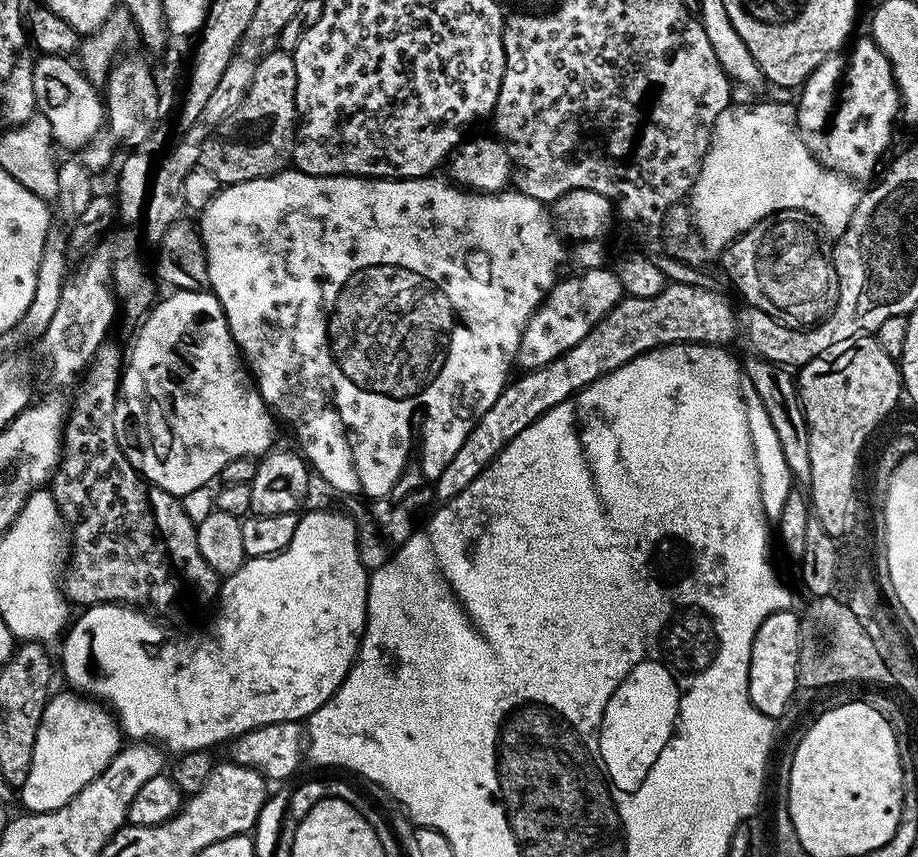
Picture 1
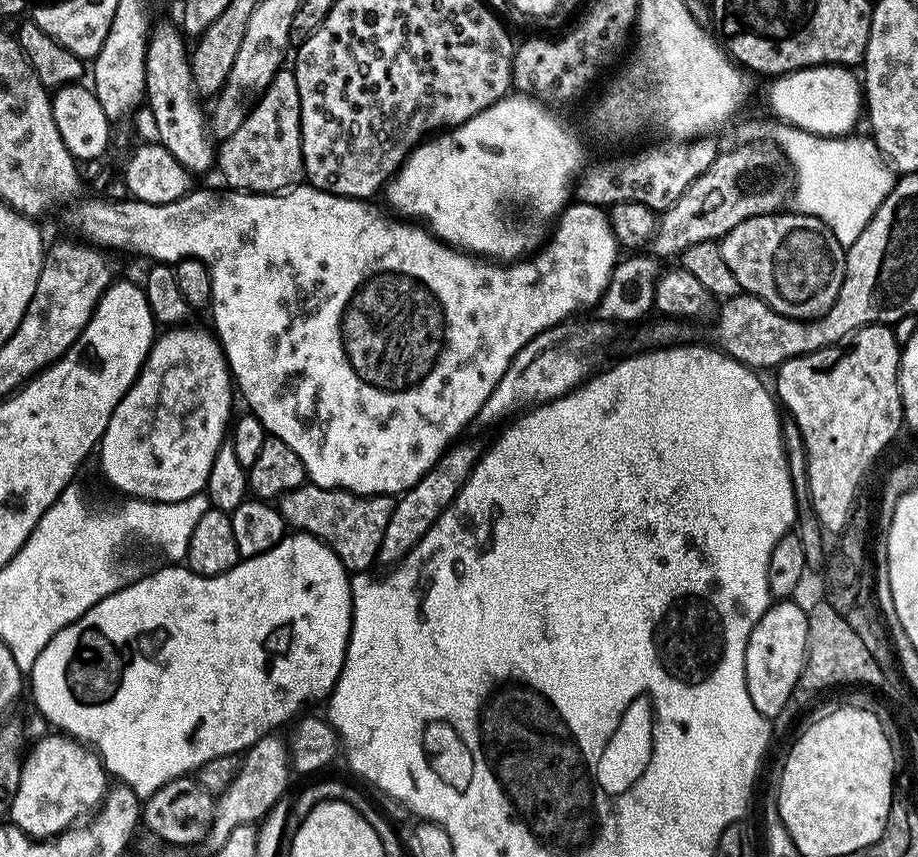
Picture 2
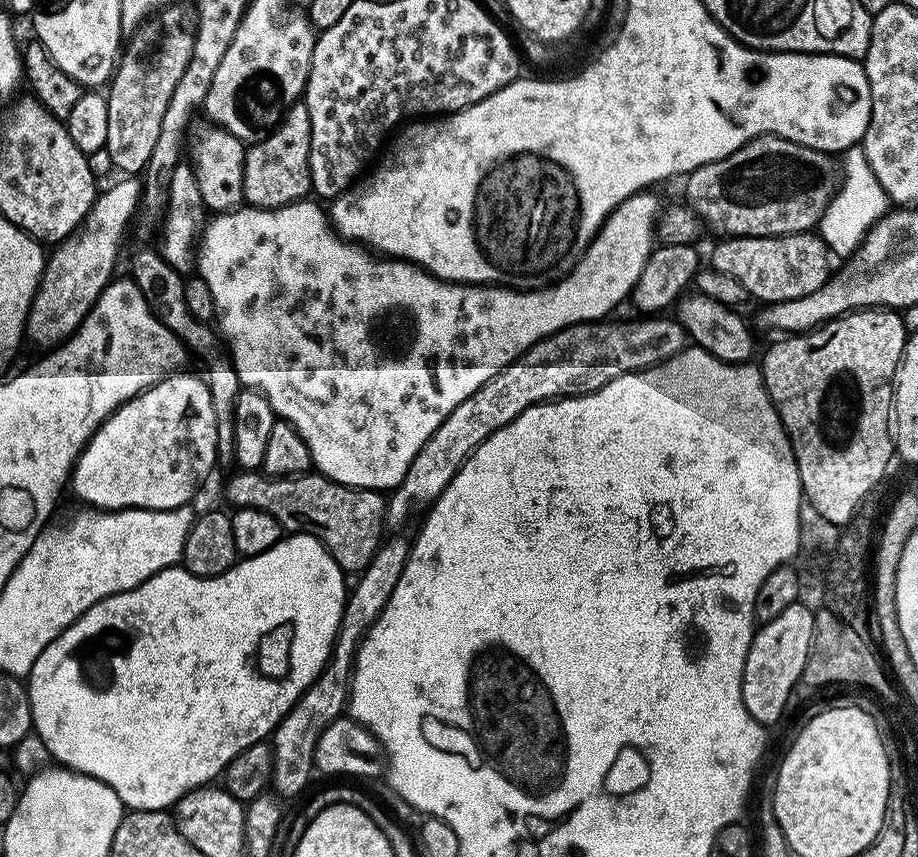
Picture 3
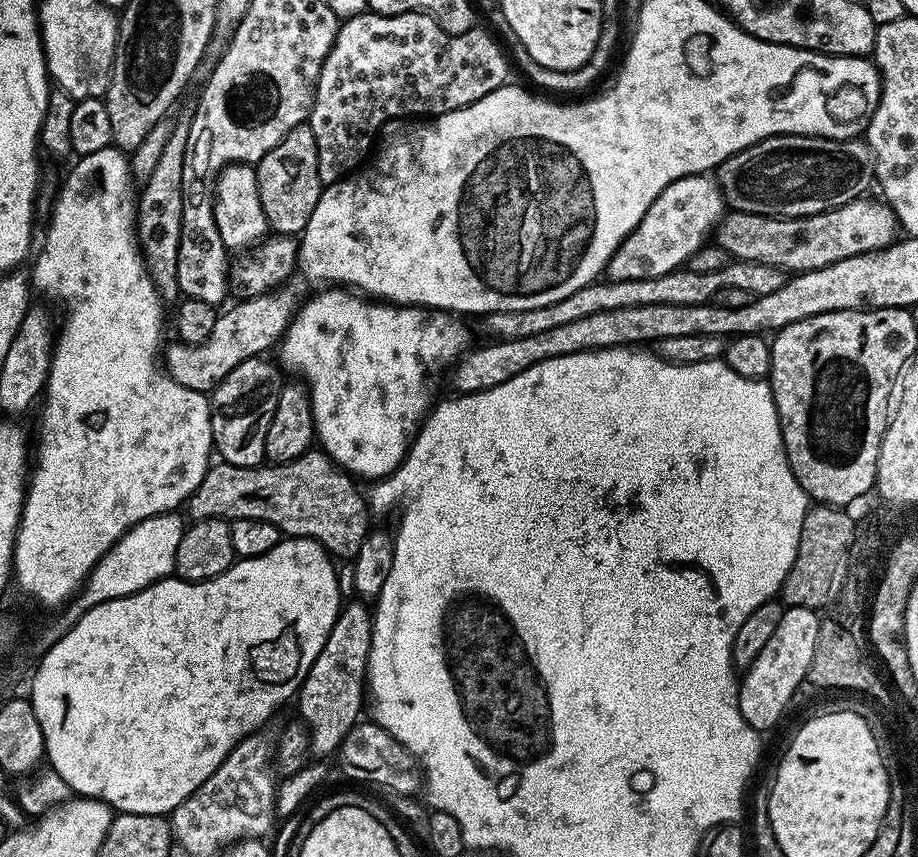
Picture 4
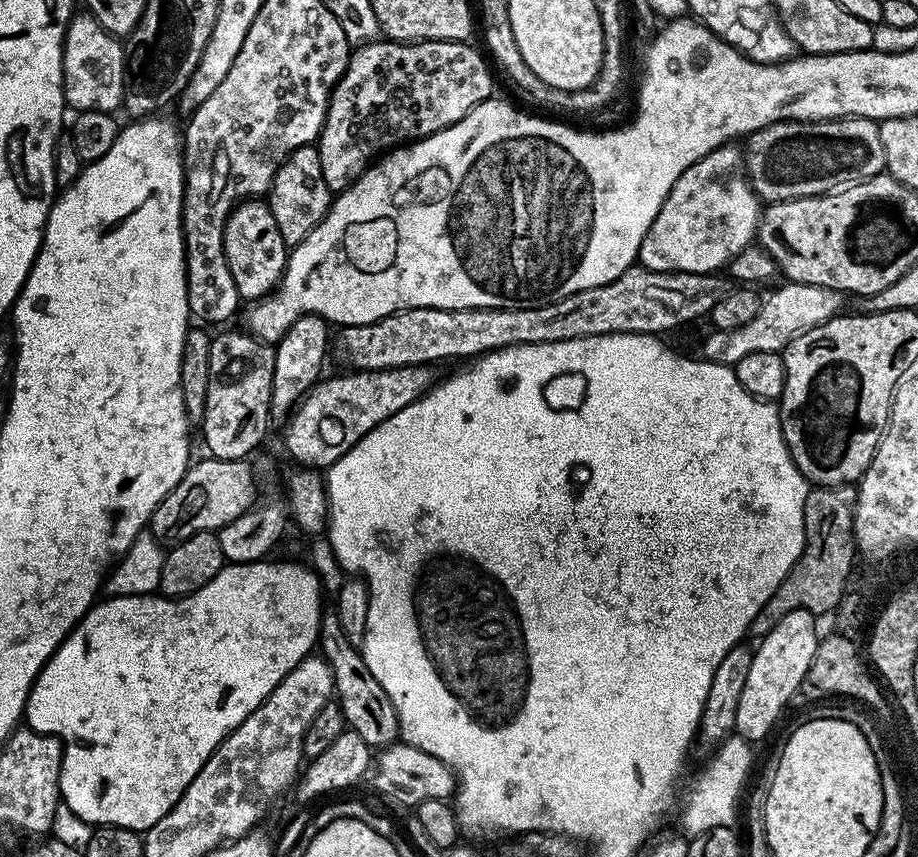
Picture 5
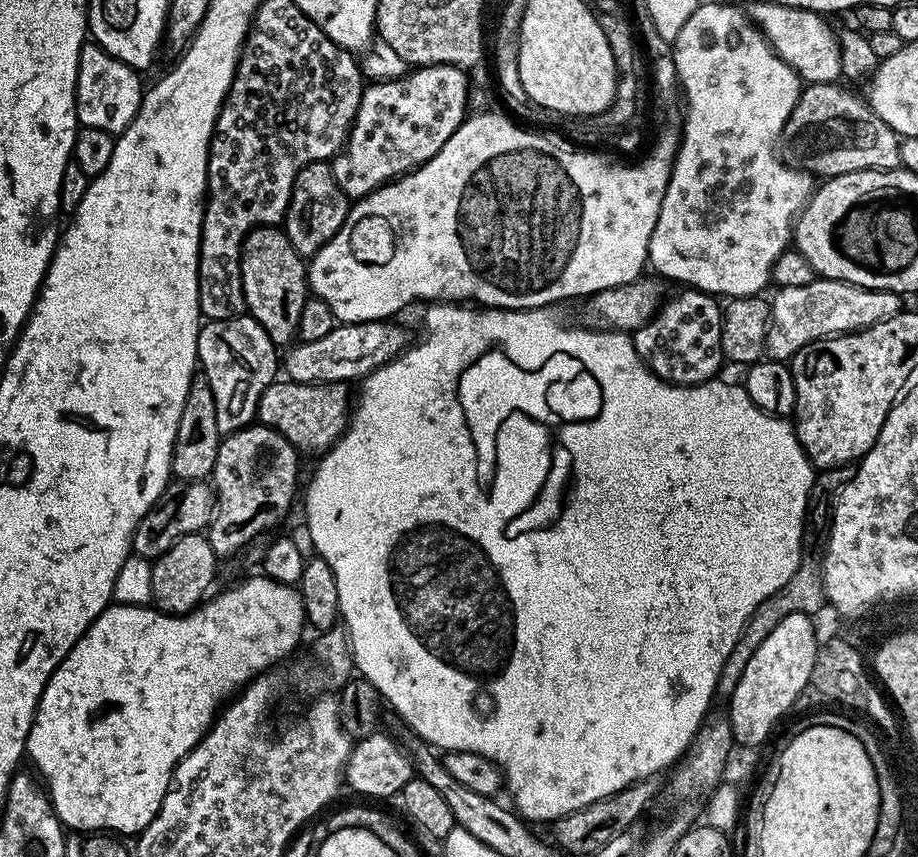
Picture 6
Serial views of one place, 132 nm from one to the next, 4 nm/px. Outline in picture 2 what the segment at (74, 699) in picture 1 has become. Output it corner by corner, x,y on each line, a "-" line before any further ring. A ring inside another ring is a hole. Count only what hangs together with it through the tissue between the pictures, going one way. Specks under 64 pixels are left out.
63,734
46,735
35,741
24,756
22,782
18,794
14,794
11,823
30,837
55,838
73,827
83,812
91,813
103,801
110,788
108,780
104,761
87,744

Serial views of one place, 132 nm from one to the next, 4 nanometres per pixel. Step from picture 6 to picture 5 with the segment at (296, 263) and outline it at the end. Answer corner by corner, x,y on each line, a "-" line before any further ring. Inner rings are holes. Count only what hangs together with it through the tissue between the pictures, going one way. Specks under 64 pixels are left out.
260,198
241,199
232,209
224,231
224,249
230,274
234,274
234,286
238,286
238,294
244,302
255,302
279,285
290,251
289,245
282,242
282,230
278,230
274,214

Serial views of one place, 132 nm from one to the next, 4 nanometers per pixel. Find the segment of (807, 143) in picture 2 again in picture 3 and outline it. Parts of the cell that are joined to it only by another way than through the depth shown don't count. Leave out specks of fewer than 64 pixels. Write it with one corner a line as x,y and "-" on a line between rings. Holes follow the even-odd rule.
863,147
849,148
842,156
840,189
822,214
818,235
833,257
851,257
852,253
860,249
865,234
884,217
889,208
889,198
882,190
878,178
874,178
874,170
870,170
870,162
866,158

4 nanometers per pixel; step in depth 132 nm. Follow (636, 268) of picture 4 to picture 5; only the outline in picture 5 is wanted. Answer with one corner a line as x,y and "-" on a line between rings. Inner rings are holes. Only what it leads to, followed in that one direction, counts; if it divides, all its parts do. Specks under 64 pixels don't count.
725,146
714,150
706,154
706,158
694,162
694,166
674,182
658,218
654,218
650,230
646,230
646,238
642,238
639,263
651,272
719,273
729,260
757,239
761,211
762,201
748,182
741,149

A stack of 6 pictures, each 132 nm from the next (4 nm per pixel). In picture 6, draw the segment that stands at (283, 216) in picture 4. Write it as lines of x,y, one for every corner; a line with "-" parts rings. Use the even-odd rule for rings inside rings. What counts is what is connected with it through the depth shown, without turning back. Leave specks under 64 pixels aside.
328,162
308,164
296,175
296,181
290,194
288,213
284,216
283,230
290,238
290,246
294,246
296,253
302,257
310,258
346,222
346,214
350,207
350,198
334,182
332,165

